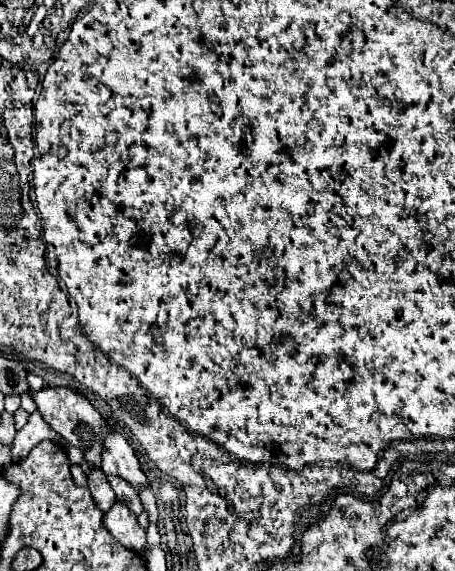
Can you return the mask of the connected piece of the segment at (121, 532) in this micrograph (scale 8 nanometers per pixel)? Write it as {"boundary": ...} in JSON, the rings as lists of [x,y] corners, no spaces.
{"boundary":[[[118,499],[104,514],[103,524],[113,538],[127,549],[139,551],[145,545],[145,531],[139,527],[137,517]]]}

